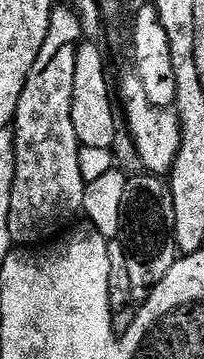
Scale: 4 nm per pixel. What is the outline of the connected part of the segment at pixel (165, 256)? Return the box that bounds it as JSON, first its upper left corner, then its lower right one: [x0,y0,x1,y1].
[120,175,180,295]

